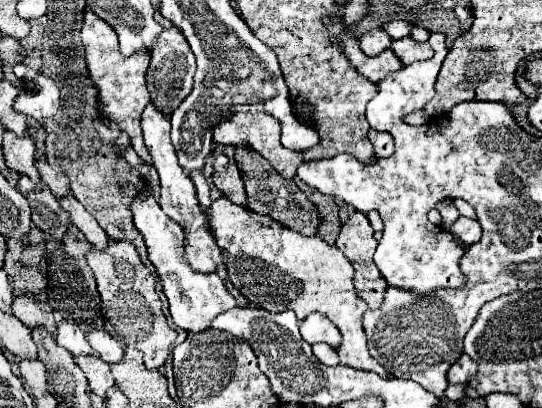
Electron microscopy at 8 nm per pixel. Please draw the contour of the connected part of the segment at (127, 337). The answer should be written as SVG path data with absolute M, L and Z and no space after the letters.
M110 240L104 250L88 250L86 260L94 272L96 288L102 298L102 314L108 322L106 330L120 344L140 350L148 368L164 366L164 360L170 352L170 344L176 340L176 330L168 326L166 316L162 314L162 302L154 290L156 280L140 262L136 248L126 240Z

